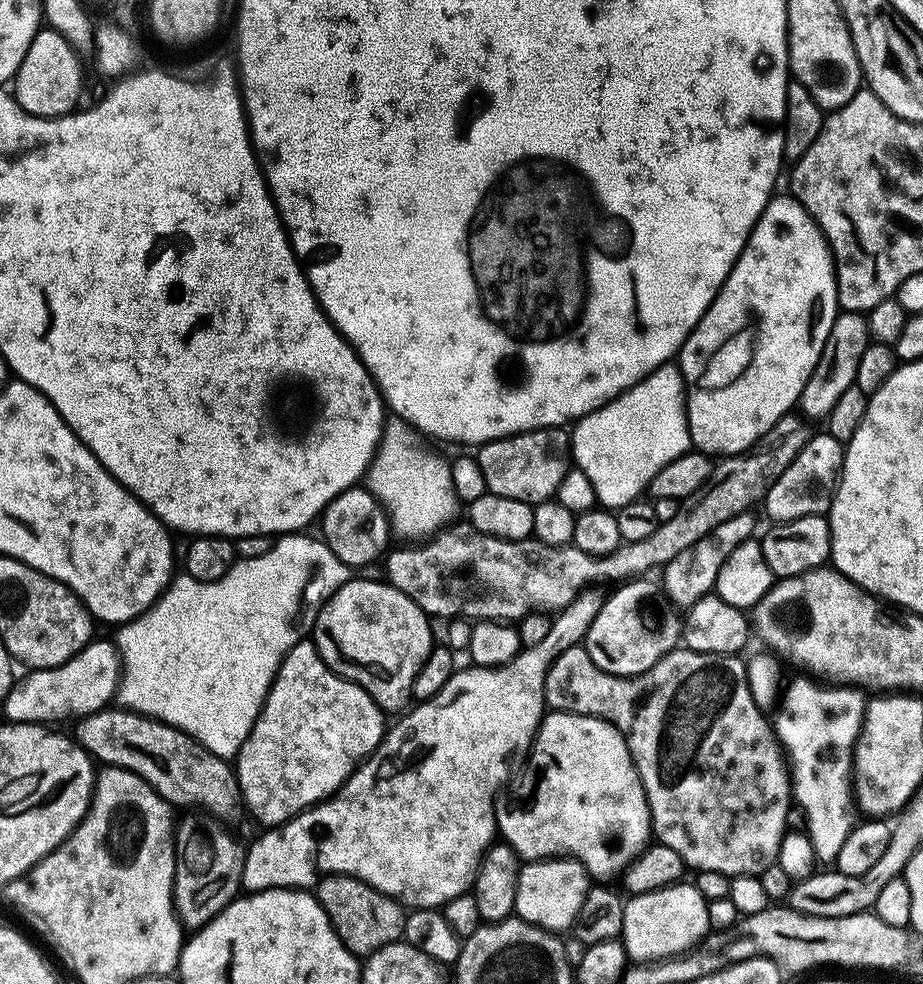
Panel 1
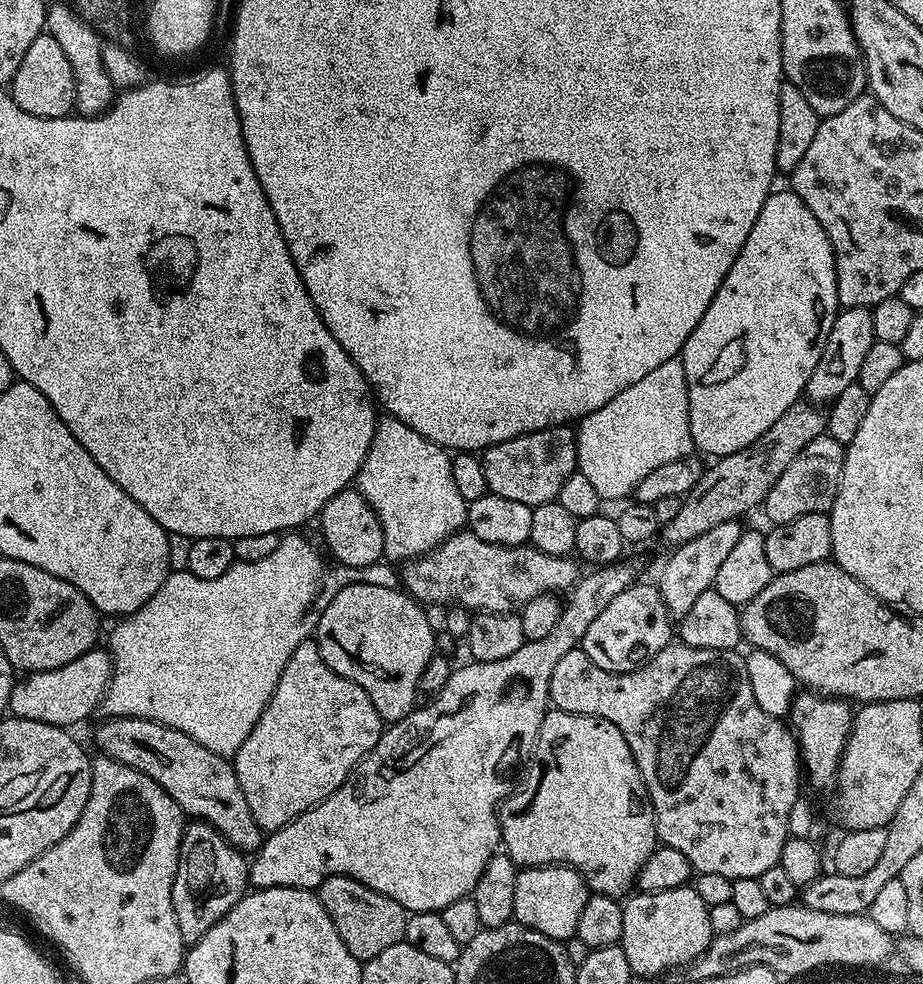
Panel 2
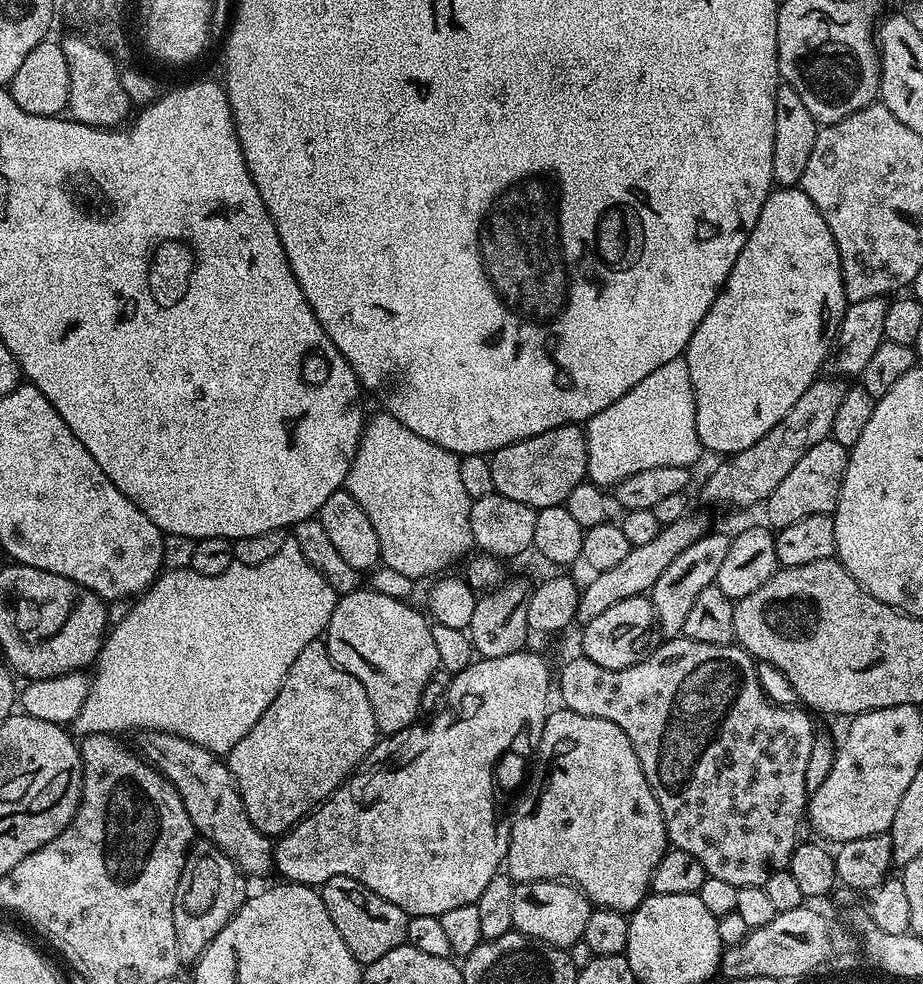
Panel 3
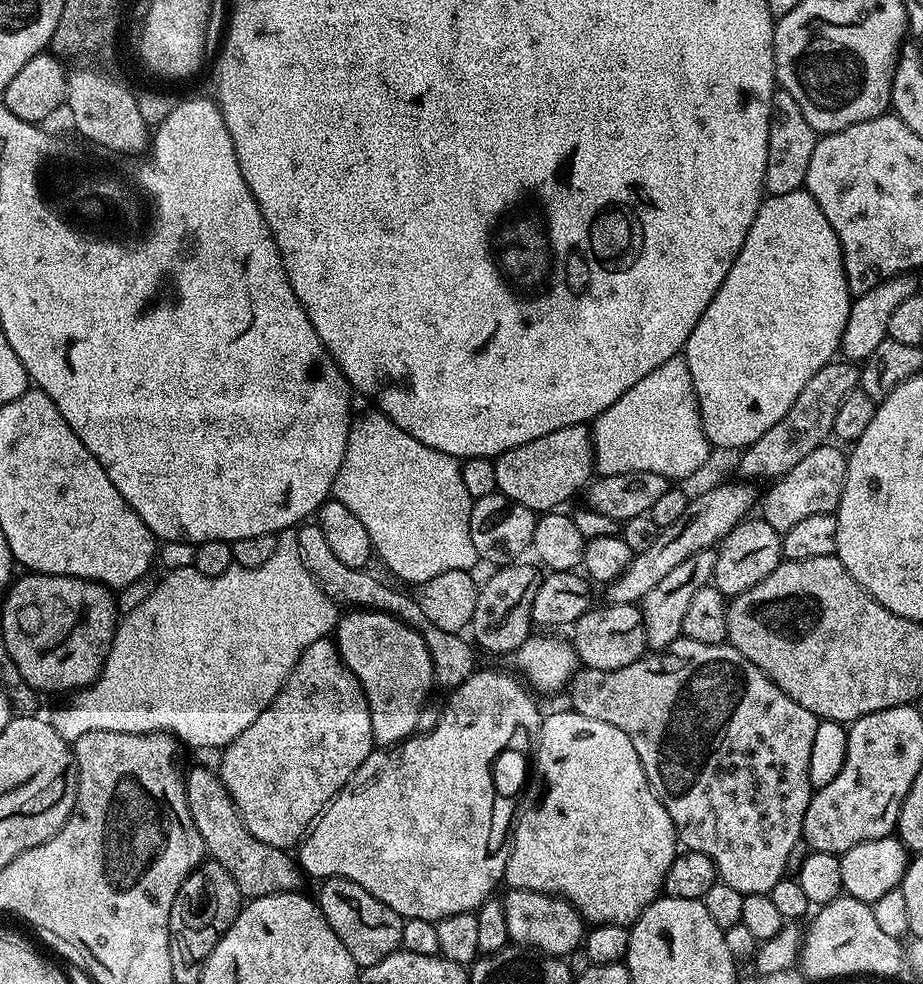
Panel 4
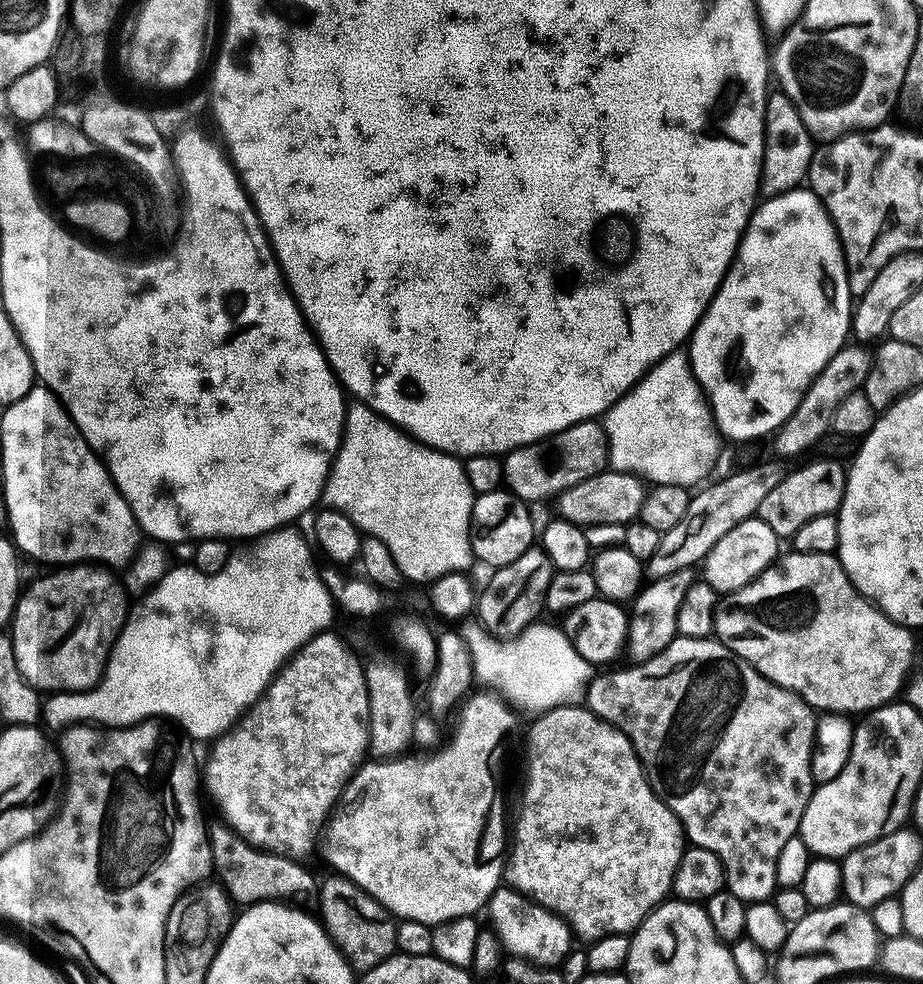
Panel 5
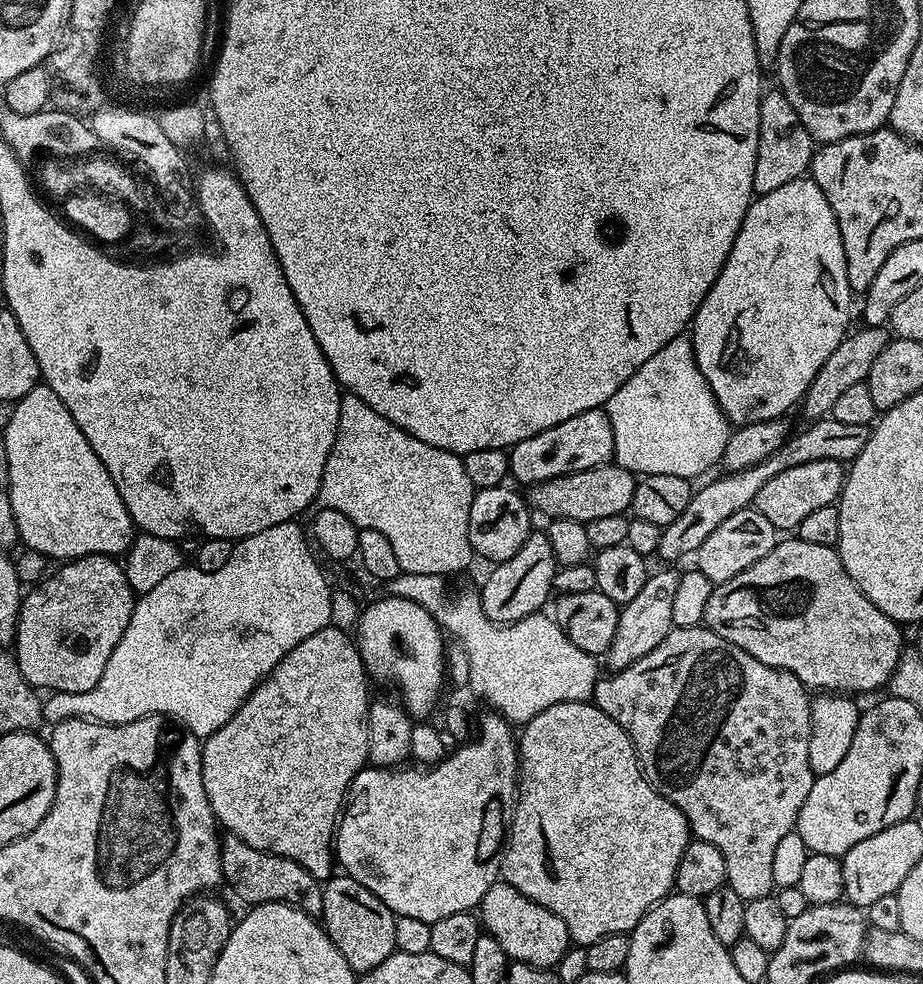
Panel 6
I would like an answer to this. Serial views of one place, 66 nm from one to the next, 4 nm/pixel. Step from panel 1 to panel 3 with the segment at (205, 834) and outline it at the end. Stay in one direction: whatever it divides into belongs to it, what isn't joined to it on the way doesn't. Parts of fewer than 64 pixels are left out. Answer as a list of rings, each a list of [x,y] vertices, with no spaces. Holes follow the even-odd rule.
[[[200,838],[188,850],[188,859],[184,862],[184,872],[178,878],[174,894],[174,938],[178,946],[178,958],[181,965],[192,966],[200,959],[206,946],[230,922],[230,918],[239,910],[250,895],[249,881],[234,861],[222,849],[207,838]]]

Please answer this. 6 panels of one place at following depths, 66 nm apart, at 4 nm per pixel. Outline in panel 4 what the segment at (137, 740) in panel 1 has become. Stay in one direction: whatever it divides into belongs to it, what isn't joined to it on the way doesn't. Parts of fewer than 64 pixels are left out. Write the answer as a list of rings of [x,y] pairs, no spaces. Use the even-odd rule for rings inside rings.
[[[192,768],[186,772],[188,805],[192,811],[192,823],[204,840],[207,855],[216,860],[234,878],[238,890],[248,898],[272,896],[276,892],[295,892],[301,887],[302,873],[297,861],[287,851],[275,848],[250,834],[240,820],[236,807],[228,799],[220,777],[208,768]]]

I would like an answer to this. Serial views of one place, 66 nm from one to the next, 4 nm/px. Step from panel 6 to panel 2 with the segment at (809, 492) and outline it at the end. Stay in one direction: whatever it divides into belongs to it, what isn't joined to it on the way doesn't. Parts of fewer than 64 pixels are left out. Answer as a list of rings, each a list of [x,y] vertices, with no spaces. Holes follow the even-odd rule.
[[[826,434],[814,438],[814,442],[805,446],[802,454],[798,454],[798,458],[794,458],[794,462],[786,466],[782,478],[774,482],[770,494],[763,502],[762,512],[768,515],[767,523],[775,526],[794,518],[802,518],[802,514],[831,513],[840,489],[845,451],[845,445],[834,442],[834,438]]]

